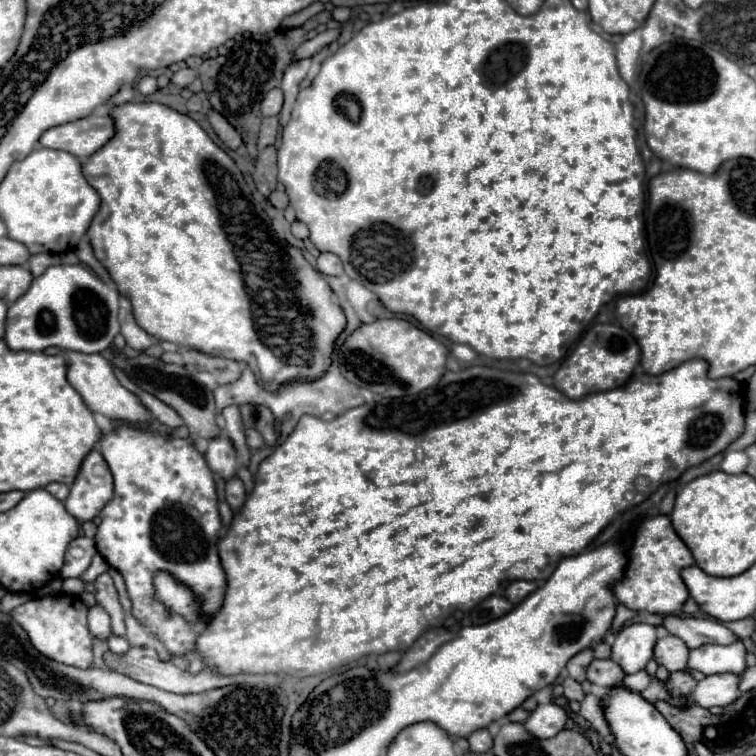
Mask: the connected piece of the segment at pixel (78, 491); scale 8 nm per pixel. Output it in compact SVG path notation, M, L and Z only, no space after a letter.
M95 449L87 455L81 465L81 471L71 485L71 493L65 501L67 511L81 523L93 521L99 511L113 497L113 475L109 471L107 461Z

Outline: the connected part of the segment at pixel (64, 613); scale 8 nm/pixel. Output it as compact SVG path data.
M49 595L41 599L31 599L11 611L11 617L27 631L31 645L45 657L73 665L79 669L87 669L93 663L93 653L91 653L91 633L87 631L87 607L79 597L69 597L69 595Z

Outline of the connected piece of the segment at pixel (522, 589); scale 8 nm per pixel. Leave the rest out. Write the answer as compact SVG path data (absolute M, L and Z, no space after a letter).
M513 581L507 589L505 589L505 597L513 603L513 605L517 605L517 603L521 603L531 591L535 591L537 589L537 585L533 583L533 581Z

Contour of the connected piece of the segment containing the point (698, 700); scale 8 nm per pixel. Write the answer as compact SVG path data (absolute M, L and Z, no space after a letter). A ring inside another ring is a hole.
M725 673L725 675L709 675L701 681L697 681L693 693L691 693L691 701L699 707L713 707L713 705L721 705L725 707L727 703L733 703L741 693L739 693L739 677Z

